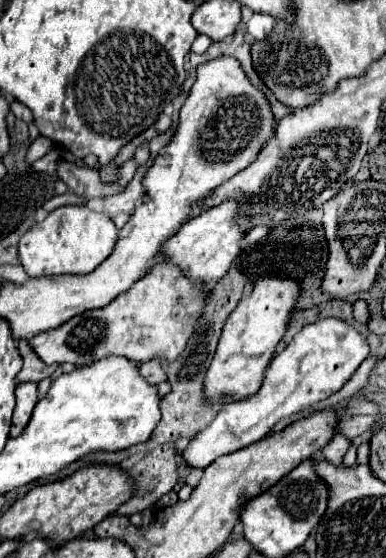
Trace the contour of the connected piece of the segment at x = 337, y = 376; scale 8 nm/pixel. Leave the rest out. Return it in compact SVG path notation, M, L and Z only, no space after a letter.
M325 317L305 325L293 337L293 341L269 363L261 389L251 397L227 403L209 427L189 441L187 449L183 451L185 461L191 467L205 469L217 457L235 453L261 441L281 419L297 415L303 409L309 409L337 393L367 355L367 339L355 327L337 317Z

